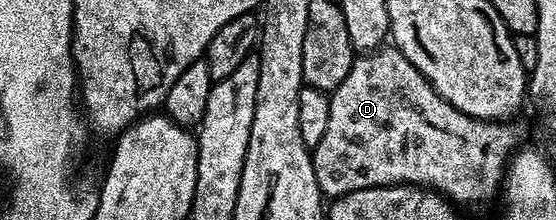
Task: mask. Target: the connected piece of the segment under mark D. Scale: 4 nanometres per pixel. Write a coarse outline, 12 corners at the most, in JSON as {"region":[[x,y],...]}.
{"region":[[384,44],[330,91],[328,199],[500,193],[506,121],[453,108]]}

